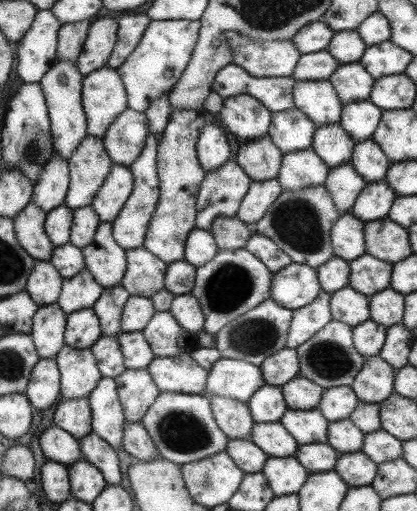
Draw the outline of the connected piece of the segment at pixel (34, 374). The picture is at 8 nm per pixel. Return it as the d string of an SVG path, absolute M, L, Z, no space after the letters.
M39 358L36 361L23 393L37 415L56 402L59 393L59 372L54 359Z

